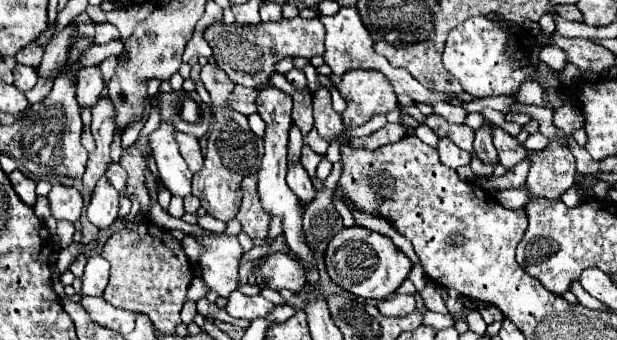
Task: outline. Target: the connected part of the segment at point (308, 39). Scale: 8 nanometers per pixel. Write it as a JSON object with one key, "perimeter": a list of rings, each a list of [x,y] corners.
{"perimeter":[[[318,17],[314,19],[280,19],[274,23],[258,23],[256,27],[244,27],[244,25],[210,25],[204,31],[204,39],[214,51],[214,59],[220,69],[226,71],[226,75],[242,85],[242,87],[256,87],[264,81],[268,81],[270,73],[274,71],[274,63],[288,55],[304,55],[304,57],[316,57],[324,55],[324,25]]]}

